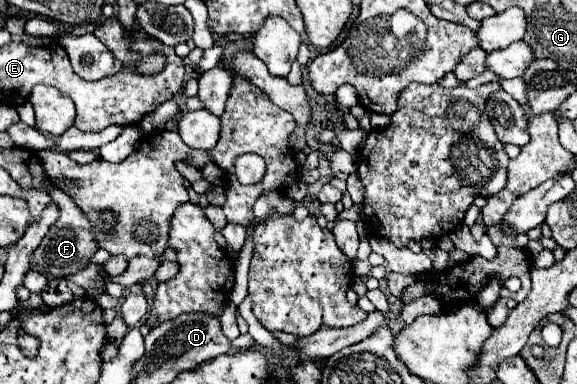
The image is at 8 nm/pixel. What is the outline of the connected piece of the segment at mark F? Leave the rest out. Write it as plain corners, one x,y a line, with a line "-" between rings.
49,191
53,203
57,203
59,207
59,219
57,223
49,229
49,233
43,237
41,245
35,249
35,261
39,267
43,267
45,275
49,277
65,277
65,275
73,275
73,273
79,273
83,271
95,251
99,249
97,247
97,241
93,239
93,227
87,219
87,215
83,215
83,211
73,203
73,199
69,199
69,195
65,195
63,191

